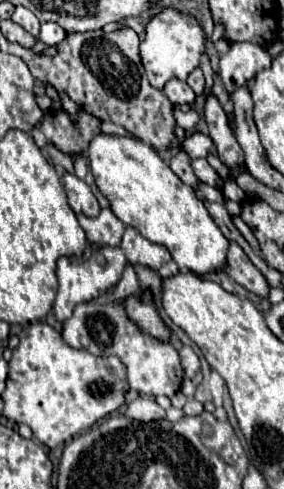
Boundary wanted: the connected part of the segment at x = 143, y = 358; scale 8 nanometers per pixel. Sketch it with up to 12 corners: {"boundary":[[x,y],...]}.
{"boundary":[[120,301],[80,303],[62,339],[118,355],[128,387],[172,397],[178,351],[146,337]]}

